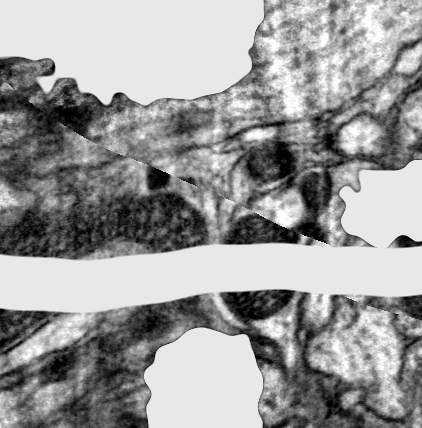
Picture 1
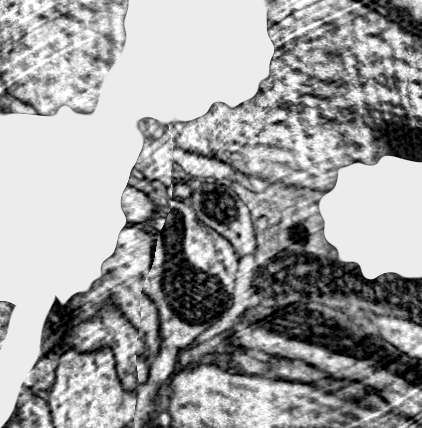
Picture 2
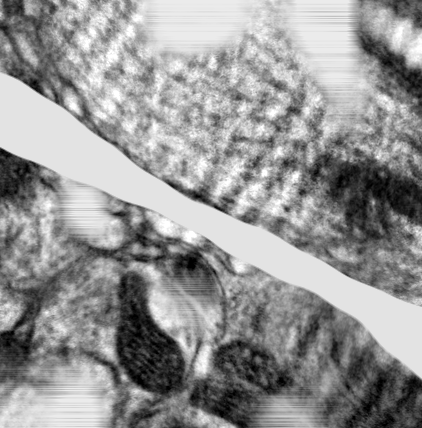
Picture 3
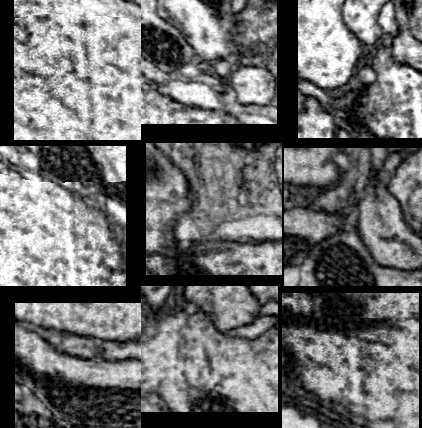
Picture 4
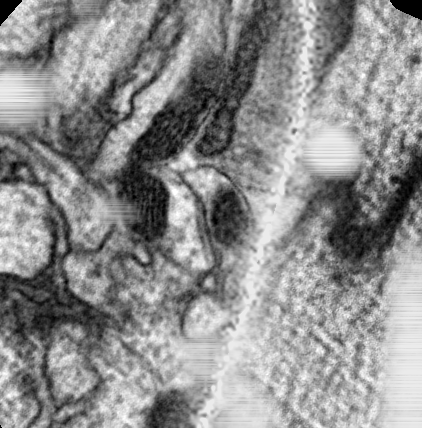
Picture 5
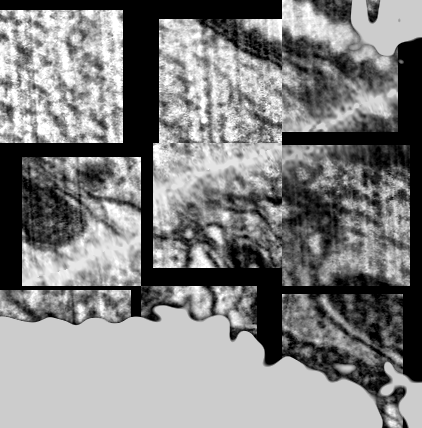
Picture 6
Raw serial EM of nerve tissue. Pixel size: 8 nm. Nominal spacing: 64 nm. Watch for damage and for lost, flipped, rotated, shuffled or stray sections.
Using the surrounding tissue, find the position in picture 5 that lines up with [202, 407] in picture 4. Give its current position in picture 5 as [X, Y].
[176, 412]

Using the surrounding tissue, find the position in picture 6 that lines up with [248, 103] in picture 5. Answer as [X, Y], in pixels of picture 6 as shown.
[319, 339]

